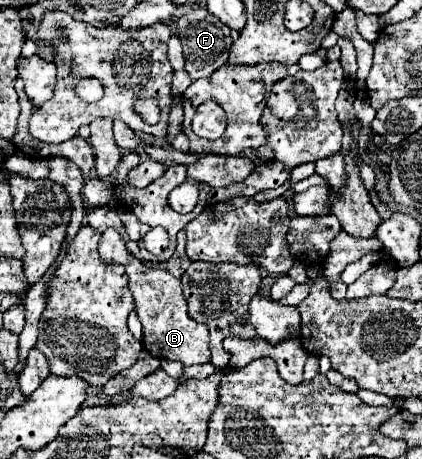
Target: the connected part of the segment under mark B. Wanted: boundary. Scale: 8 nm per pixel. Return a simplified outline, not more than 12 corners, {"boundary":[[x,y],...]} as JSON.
{"boundary":[[117,229],[99,241],[123,265],[143,349],[185,367],[209,363],[209,331],[187,315],[181,281],[141,263]]}

